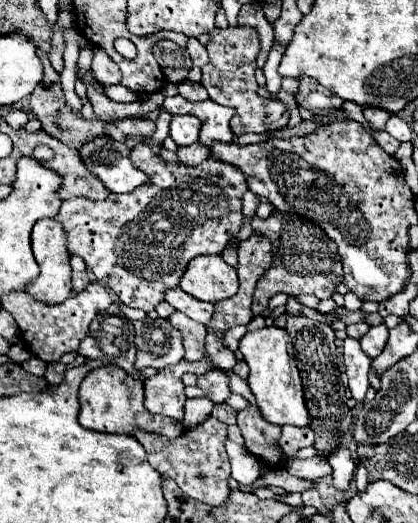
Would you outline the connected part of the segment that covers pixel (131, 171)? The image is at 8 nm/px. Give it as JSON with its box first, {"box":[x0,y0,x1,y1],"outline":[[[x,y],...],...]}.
{"box":[79,137,147,193],"outline":[[[97,137],[79,147],[85,167],[113,193],[129,193],[147,183],[147,175],[133,167],[129,147],[121,141]]]}

